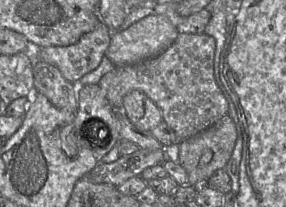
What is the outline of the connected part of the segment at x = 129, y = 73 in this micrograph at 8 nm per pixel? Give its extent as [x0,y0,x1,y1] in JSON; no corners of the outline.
[99,33,229,141]

